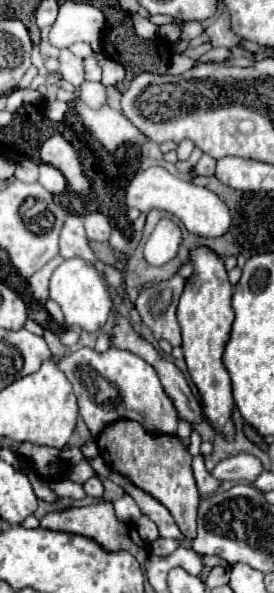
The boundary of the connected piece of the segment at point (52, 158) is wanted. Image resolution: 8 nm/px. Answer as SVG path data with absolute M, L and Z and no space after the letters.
M54 134L42 144L40 158L42 162L56 166L66 176L68 188L74 194L88 196L92 192L90 178L84 174L84 166L78 150L70 142L66 142L62 134Z

